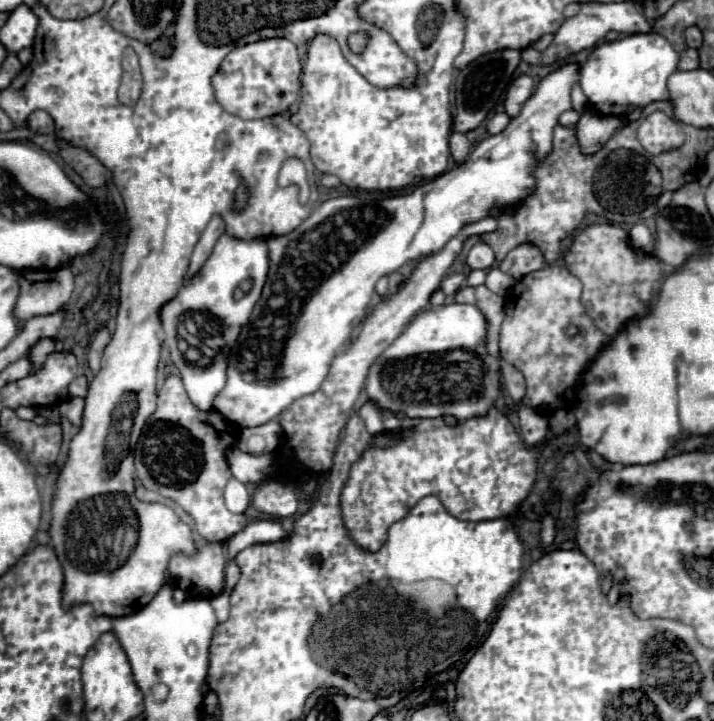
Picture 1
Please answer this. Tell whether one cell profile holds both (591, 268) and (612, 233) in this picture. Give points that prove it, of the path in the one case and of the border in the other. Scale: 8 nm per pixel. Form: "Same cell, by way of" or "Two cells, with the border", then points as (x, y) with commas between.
Same cell, by way of (602, 258)

